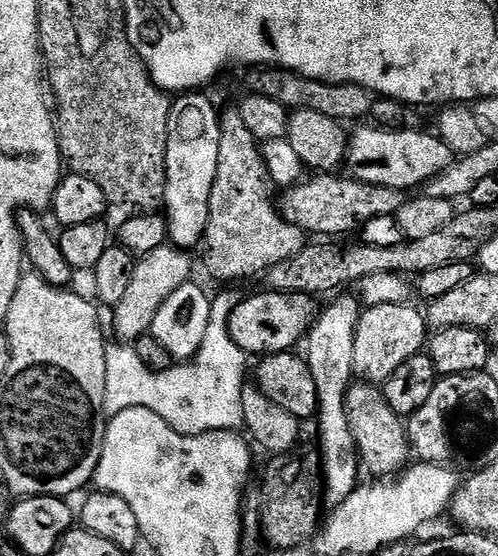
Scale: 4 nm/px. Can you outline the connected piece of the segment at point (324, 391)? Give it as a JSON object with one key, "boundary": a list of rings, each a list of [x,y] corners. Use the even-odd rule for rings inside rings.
{"boundary":[[[342,298],[334,302],[326,311],[317,315],[316,321],[310,328],[310,333],[304,339],[306,354],[304,361],[310,367],[310,375],[318,392],[317,409],[322,414],[322,427],[318,430],[318,446],[320,452],[320,466],[324,478],[324,500],[338,508],[346,498],[357,488],[360,477],[360,468],[351,458],[355,457],[355,445],[351,435],[346,409],[347,362],[354,356],[354,328],[358,325],[360,306],[353,298]],[[346,362],[346,366],[345,366]]]}

